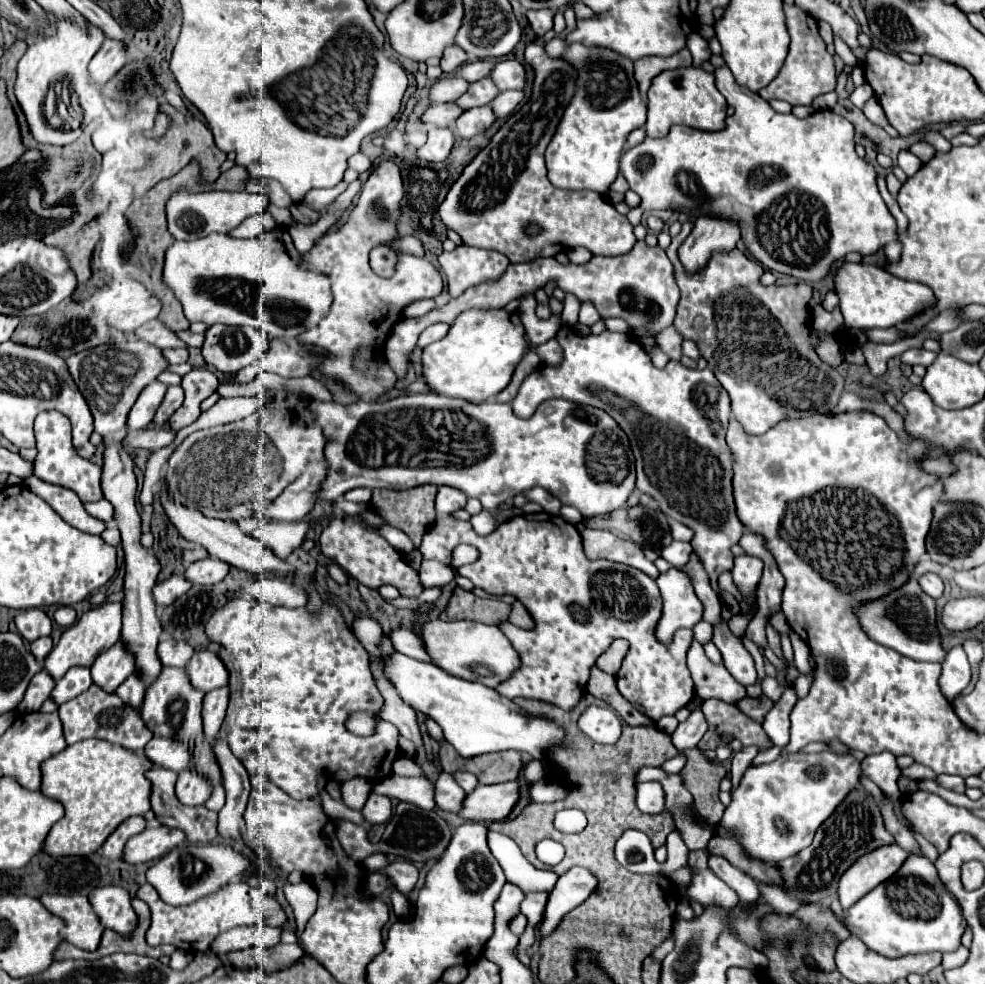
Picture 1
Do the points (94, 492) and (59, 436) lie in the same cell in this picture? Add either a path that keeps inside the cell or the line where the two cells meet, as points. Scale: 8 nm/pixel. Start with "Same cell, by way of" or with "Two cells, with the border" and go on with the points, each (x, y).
Same cell, by way of (93, 469), (59, 459)

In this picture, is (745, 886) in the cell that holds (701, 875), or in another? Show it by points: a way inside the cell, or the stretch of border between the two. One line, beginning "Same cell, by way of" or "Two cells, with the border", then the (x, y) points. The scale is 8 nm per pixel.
Two cells, with the border (709, 854), (708, 867), (714, 871), (715, 876), (718, 876), (734, 889), (738, 894), (740, 905)

